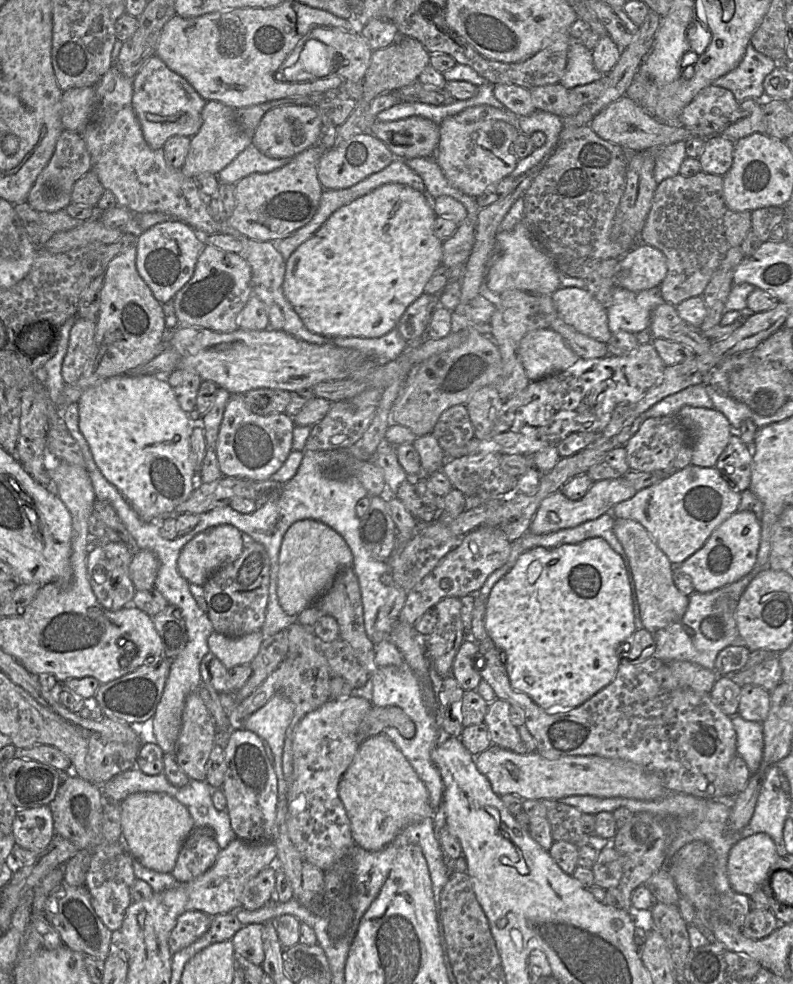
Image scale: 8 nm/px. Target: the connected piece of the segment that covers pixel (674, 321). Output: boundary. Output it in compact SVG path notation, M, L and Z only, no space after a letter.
M663 303L652 311L648 332L652 338L665 339L687 346L694 355L707 352L712 344L699 329L687 324L678 316L676 306L668 303Z

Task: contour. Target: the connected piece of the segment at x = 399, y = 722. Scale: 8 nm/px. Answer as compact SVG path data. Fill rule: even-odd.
M372 706L358 728L358 743L381 734L386 727L394 727L405 739L415 735L415 725L398 707Z

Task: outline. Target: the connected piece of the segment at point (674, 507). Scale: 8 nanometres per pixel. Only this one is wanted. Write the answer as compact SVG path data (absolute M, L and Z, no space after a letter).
M690 465L616 504L611 515L640 523L673 565L680 565L705 544L712 532L739 510L741 493L734 492L715 467Z

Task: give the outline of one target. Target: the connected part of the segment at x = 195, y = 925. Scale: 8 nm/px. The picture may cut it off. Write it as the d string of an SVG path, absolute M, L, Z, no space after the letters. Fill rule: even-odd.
M202 911L182 913L169 938L172 955L199 940L209 930L211 922L212 916Z

